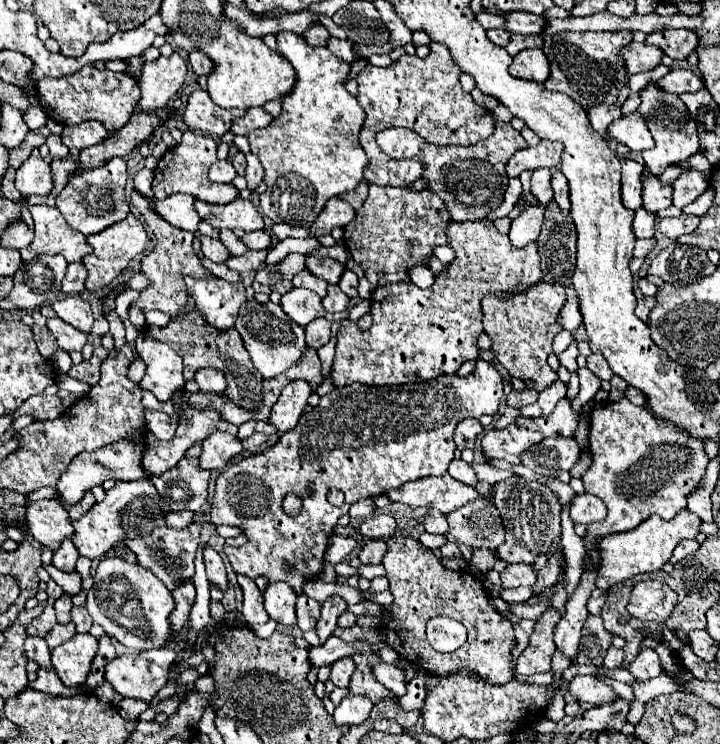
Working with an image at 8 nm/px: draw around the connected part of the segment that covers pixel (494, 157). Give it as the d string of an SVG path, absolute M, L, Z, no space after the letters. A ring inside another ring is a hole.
M496 122L494 132L476 142L474 146L434 146L428 144L424 138L420 138L418 134L414 134L412 130L406 128L386 128L382 132L378 132L376 136L380 148L390 156L390 158L414 158L418 156L420 160L424 160L426 170L422 174L422 178L428 182L428 190L432 190L434 194L438 194L440 198L444 198L448 212L452 216L452 220L456 222L464 222L464 220L482 220L488 212L492 212L494 208L498 208L504 200L504 192L508 186L508 176L506 176L506 162L522 148L526 148L526 140L522 138L522 134L518 130L514 130L508 122Z

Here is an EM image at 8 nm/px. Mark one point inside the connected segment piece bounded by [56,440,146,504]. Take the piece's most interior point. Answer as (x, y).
(122, 460)

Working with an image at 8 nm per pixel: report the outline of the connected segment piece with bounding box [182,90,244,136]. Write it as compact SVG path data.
M194 90L188 96L182 120L190 130L222 136L230 130L230 124L236 116L244 116L244 110L224 110L210 100L206 90Z

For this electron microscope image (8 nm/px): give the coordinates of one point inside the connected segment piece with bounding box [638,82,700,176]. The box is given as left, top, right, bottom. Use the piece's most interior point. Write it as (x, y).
(675, 133)

